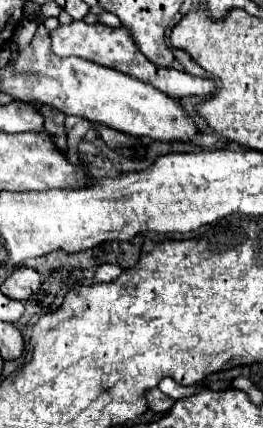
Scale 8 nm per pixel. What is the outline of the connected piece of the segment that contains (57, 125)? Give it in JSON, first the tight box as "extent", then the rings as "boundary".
{"extent":[39,106,67,154],"boundary":[[[43,106],[39,112],[45,118],[45,132],[49,132],[53,136],[55,146],[65,154],[67,152],[67,142],[65,142],[65,132],[63,132],[65,114],[61,114],[59,110],[53,110],[51,106]]]}

